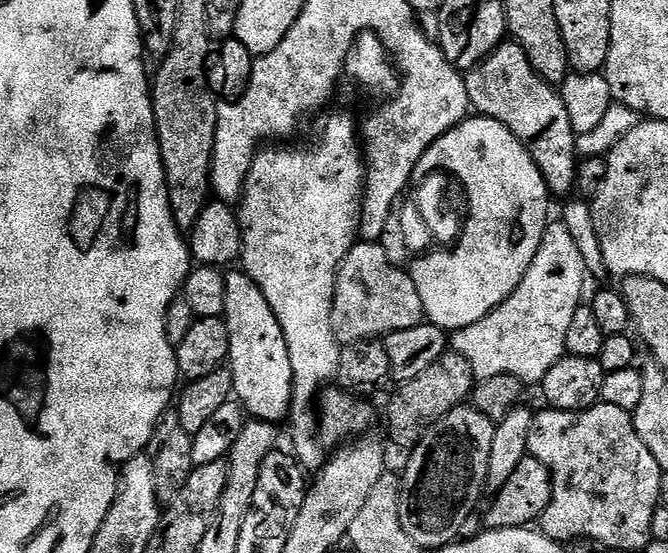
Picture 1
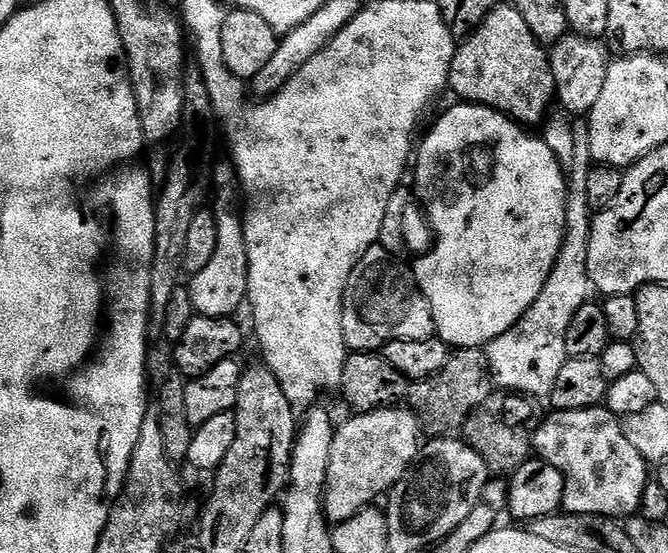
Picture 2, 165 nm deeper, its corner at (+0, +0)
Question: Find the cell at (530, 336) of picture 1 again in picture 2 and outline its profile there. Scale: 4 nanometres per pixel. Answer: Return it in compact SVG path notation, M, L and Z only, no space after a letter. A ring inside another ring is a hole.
M580 118L572 125L574 130L574 166L567 169L568 197L566 198L566 230L562 250L552 268L550 278L534 306L522 314L522 318L506 334L498 334L486 346L488 365L492 371L493 381L501 389L519 392L533 398L551 397L554 382L562 366L569 360L566 350L566 334L574 314L589 303L590 281L588 279L588 251L590 250L590 230L594 209L586 202L586 185L594 163L590 154L587 119Z

